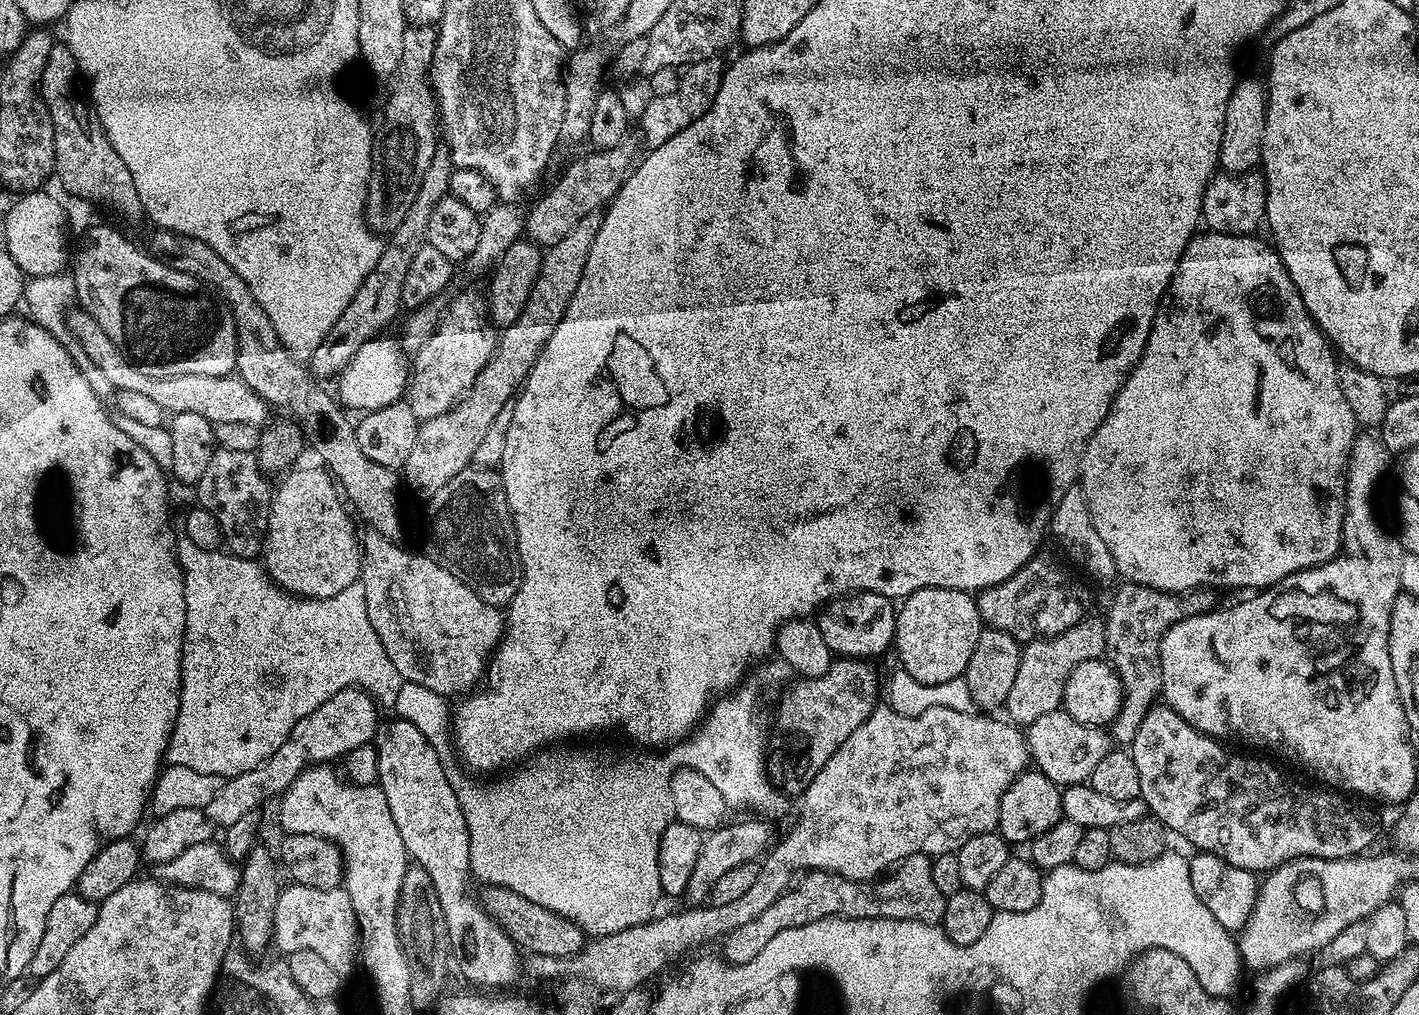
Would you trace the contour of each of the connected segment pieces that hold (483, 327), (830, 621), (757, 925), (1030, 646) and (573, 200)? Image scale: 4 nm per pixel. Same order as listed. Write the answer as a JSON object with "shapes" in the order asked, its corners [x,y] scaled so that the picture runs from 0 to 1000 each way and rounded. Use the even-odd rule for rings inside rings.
{"shapes":[[[[327,288],[314,306],[309,312],[309,319],[304,328],[300,332],[300,337],[292,347],[292,358],[289,363],[289,397],[293,413],[298,416],[306,412],[309,408],[316,406],[327,393],[337,368],[342,361],[342,357],[348,350],[351,338],[351,327],[345,318],[345,308],[342,302],[340,291],[335,288]]],[[[606,585],[603,589],[590,589],[577,604],[576,614],[579,629],[586,643],[593,648],[609,650],[620,646],[629,637],[631,629],[631,604],[629,592],[625,587]]],[[[572,857],[564,862],[563,866],[543,894],[537,897],[537,900],[534,900],[534,904],[526,908],[526,912],[520,912],[520,916],[514,918],[512,922],[510,923],[510,939],[509,942],[511,947],[515,950],[529,948],[529,944],[534,942],[534,936],[541,934],[543,924],[545,924],[545,920],[550,920],[551,916],[555,916],[560,912],[567,912],[568,908],[577,906],[579,902],[586,902],[586,867],[584,867],[584,859]]],[[[765,606],[763,611],[754,617],[748,625],[732,631],[725,631],[719,639],[717,664],[712,688],[709,688],[708,698],[710,708],[716,715],[724,715],[734,707],[734,703],[745,700],[750,693],[750,677],[757,660],[766,650],[774,650],[779,645],[779,621],[777,610],[774,606]]],[[[442,141],[433,144],[430,148],[417,148],[415,154],[409,154],[397,169],[397,174],[371,209],[371,233],[381,245],[390,244],[410,215],[417,209],[423,209],[428,199],[433,197],[435,189],[443,176],[446,165],[445,150]]]]}

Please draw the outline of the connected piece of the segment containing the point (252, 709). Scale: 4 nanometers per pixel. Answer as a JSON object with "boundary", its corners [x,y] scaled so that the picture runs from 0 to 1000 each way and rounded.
{"boundary":[[[128,526],[124,528],[124,551],[130,561],[131,621],[130,622],[128,660],[127,661],[127,699],[124,714],[121,717],[121,726],[118,728],[117,742],[118,753],[134,755],[142,763],[151,763],[159,767],[173,763],[173,759],[179,759],[187,753],[197,738],[199,731],[202,731],[204,719],[207,719],[207,715],[210,715],[210,711],[213,711],[213,707],[216,707],[221,700],[224,700],[224,696],[227,696],[227,692],[235,688],[235,684],[238,684],[246,676],[253,675],[261,683],[268,695],[278,695],[280,682],[283,680],[286,671],[283,668],[283,664],[280,664],[280,660],[278,660],[278,652],[275,652],[266,625],[264,625],[264,617],[261,617],[261,605],[258,605],[258,581],[256,574],[252,573],[244,577],[244,581],[226,591],[212,589],[209,585],[204,586],[202,582],[198,581],[192,574],[183,551],[165,548],[160,542],[154,544],[142,542],[141,539],[137,538],[137,534],[134,534],[134,530],[131,530]]]}

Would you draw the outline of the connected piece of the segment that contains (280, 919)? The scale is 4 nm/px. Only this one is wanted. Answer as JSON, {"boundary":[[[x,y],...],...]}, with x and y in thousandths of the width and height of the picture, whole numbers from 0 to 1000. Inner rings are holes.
{"boundary":[[[208,869],[204,870],[204,872],[204,875],[203,872],[198,874],[197,884],[193,897],[192,924],[194,933],[197,933],[200,940],[205,940],[211,936],[220,936],[226,940],[230,948],[236,952],[241,952],[247,944],[248,938],[249,942],[252,934],[252,918],[249,913],[248,900],[248,883],[246,880],[242,880],[243,876],[242,874],[224,877]]]}

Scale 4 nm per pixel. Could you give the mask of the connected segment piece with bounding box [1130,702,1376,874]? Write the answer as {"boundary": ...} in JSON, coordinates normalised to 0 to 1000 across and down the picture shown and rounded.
{"boundary":[[[817,692],[813,696],[810,700],[808,703],[808,707],[805,707],[805,715],[802,715],[802,723],[799,723],[799,727],[798,728],[798,732],[796,734],[796,740],[798,746],[799,747],[799,755],[802,755],[802,770],[803,771],[803,787],[806,789],[807,792],[809,793],[810,801],[815,808],[818,810],[818,812],[822,814],[824,817],[826,816],[829,820],[832,824],[835,824],[836,827],[838,828],[839,831],[841,832],[841,836],[845,837],[846,839],[852,839],[853,841],[856,841],[858,845],[861,845],[864,849],[867,849],[870,853],[872,853],[873,855],[877,855],[878,857],[881,857],[882,859],[884,859],[886,861],[893,861],[896,858],[896,856],[900,855],[902,851],[911,851],[911,849],[915,849],[917,847],[920,847],[922,843],[923,845],[929,845],[930,847],[949,847],[951,845],[955,845],[959,841],[963,840],[965,838],[964,835],[967,832],[967,827],[969,826],[970,820],[966,816],[965,813],[963,812],[963,809],[958,805],[958,800],[955,796],[954,793],[952,792],[951,785],[949,783],[945,782],[944,779],[939,778],[935,774],[927,774],[927,776],[924,776],[922,772],[915,772],[913,768],[910,768],[909,766],[907,765],[905,761],[901,761],[901,758],[899,757],[896,753],[893,753],[891,749],[884,749],[882,745],[868,745],[867,742],[865,741],[863,734],[860,732],[860,730],[856,729],[854,726],[851,725],[850,723],[847,723],[844,720],[841,715],[839,715],[839,711],[836,711],[836,707],[833,707],[829,703],[827,698],[823,697],[822,694]]]}

